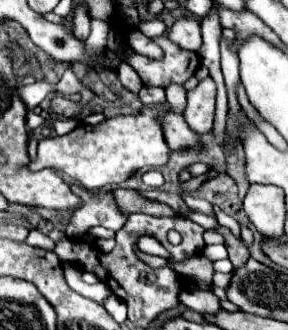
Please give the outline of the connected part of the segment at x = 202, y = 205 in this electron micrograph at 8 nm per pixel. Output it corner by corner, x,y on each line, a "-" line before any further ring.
181,194
181,200
183,200
183,202
185,202
189,208
195,208
195,210
199,210
199,212
205,212
205,214
213,214
213,206
211,206
207,200
199,198
199,196

